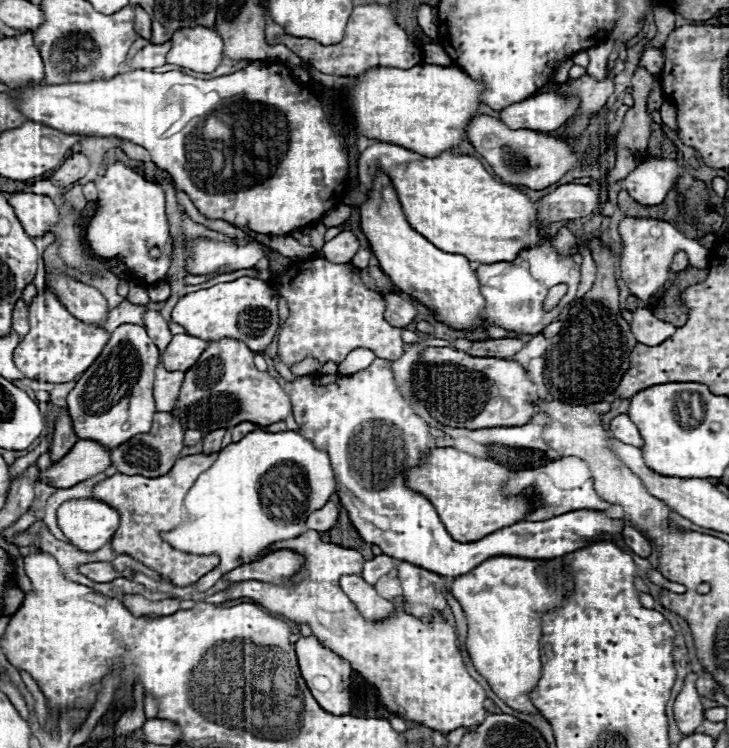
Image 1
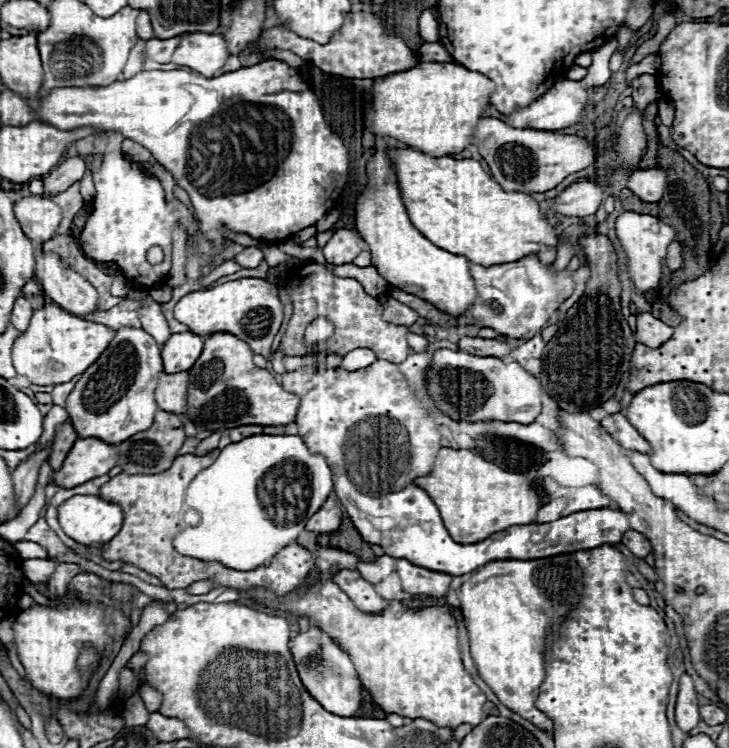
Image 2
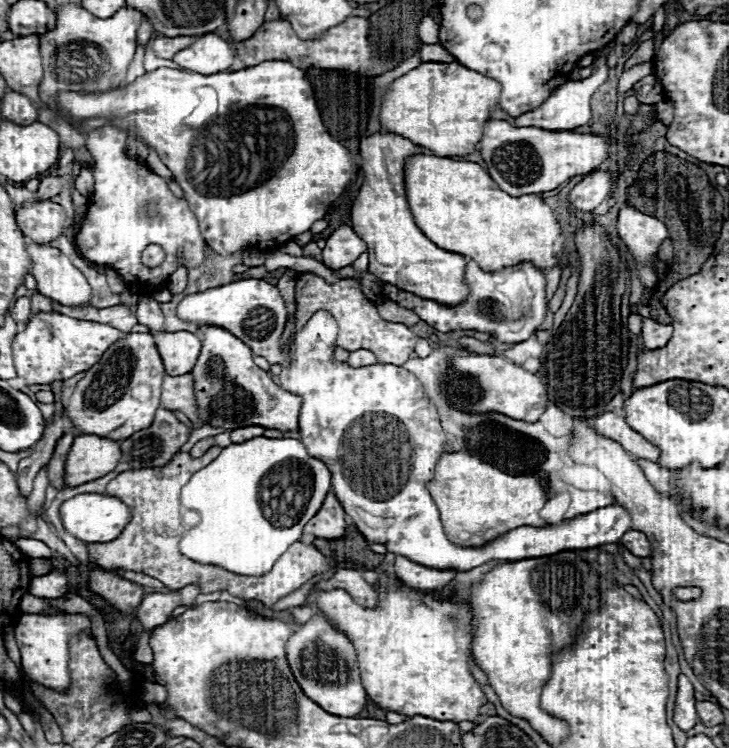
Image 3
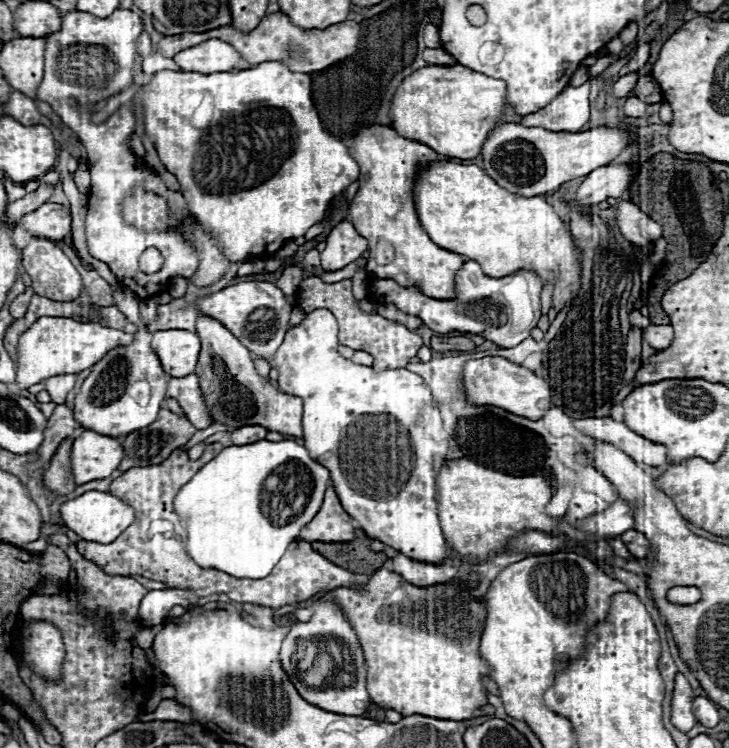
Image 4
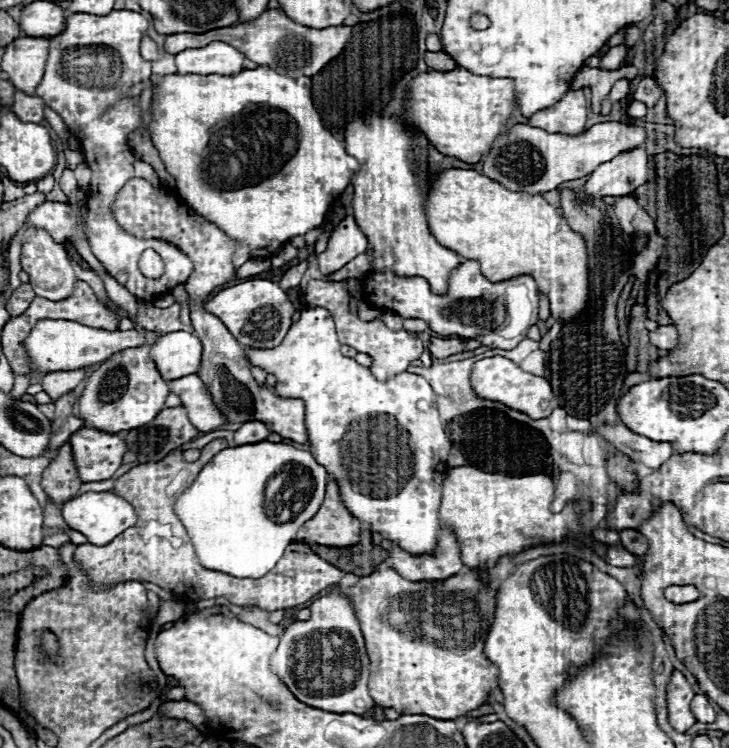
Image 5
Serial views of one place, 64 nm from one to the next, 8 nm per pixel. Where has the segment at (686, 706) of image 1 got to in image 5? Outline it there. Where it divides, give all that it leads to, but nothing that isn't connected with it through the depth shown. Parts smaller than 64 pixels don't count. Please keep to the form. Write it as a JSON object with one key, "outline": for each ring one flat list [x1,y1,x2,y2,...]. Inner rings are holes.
{"outline":[[674,670,666,686,666,702,668,702,668,722,676,732,686,732,692,724,696,724,696,718,690,712,692,698,694,698,692,686,686,682,682,672]]}

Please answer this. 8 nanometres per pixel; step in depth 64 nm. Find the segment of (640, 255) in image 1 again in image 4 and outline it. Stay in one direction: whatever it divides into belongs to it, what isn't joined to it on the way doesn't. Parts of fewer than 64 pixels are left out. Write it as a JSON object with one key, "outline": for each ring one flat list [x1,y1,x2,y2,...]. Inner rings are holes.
{"outline":[[630,200,618,202,616,220,618,220,620,232,624,234,624,238,632,242,634,246,652,246,652,242,662,236,660,224,654,222,648,214,644,214]]}

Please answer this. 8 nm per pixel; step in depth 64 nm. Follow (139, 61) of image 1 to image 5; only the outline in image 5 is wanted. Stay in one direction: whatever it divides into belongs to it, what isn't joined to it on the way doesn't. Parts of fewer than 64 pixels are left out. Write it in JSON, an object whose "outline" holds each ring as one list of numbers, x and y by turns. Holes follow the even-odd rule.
{"outline":[[276,8,276,10,262,12,256,20,246,22,246,24,218,28,218,30,206,32,206,34,190,34,190,32,172,34,166,38,164,48,168,54,178,54,186,48,202,48,214,40,222,40,222,42,238,48,248,60,256,62,258,66,270,66,278,74,286,74,290,78,300,78,300,76,318,74,334,56,338,56,338,52,342,52,342,48,346,48,346,44,350,42,350,36,352,36,350,26,330,26,330,28,316,30,316,28,296,24,282,10]]}

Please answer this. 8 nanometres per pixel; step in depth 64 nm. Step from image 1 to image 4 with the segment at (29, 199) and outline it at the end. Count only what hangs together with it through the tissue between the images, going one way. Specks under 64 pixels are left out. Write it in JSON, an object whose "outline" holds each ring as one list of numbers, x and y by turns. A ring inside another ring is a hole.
{"outline":[[54,202,42,204,40,208,36,208,34,212,26,214,20,220,20,226,30,230,34,236,46,236,48,240,54,242,70,234,70,224,72,224,70,212,62,204,54,204]]}

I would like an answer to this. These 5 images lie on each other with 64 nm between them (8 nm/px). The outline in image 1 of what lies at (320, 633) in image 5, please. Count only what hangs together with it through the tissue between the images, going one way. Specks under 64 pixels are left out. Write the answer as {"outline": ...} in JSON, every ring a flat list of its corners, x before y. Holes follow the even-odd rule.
{"outline":[[302,636,296,644,296,656,298,656,298,666,300,666,300,674,306,682,306,686,310,688,312,696,318,700,318,704,330,712,330,714,350,714,352,712,352,666,338,656,336,652,328,650,326,646,322,646,322,642,316,636]]}

